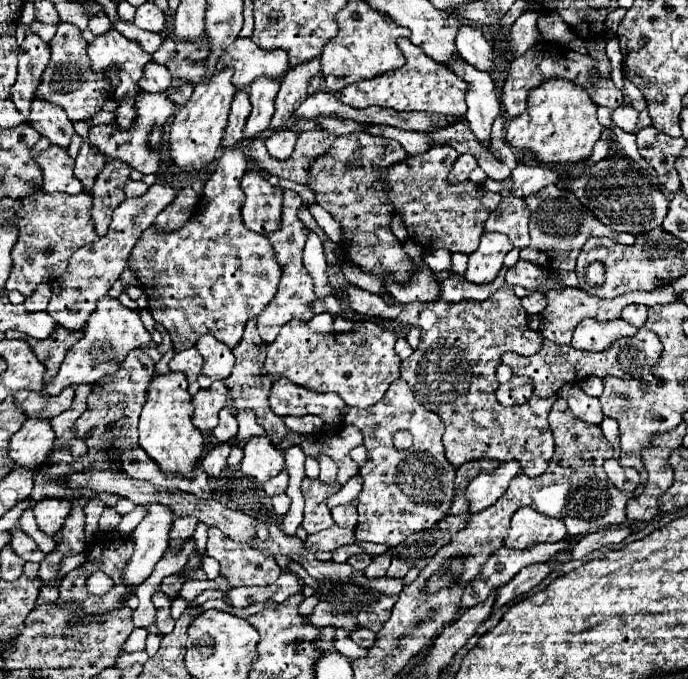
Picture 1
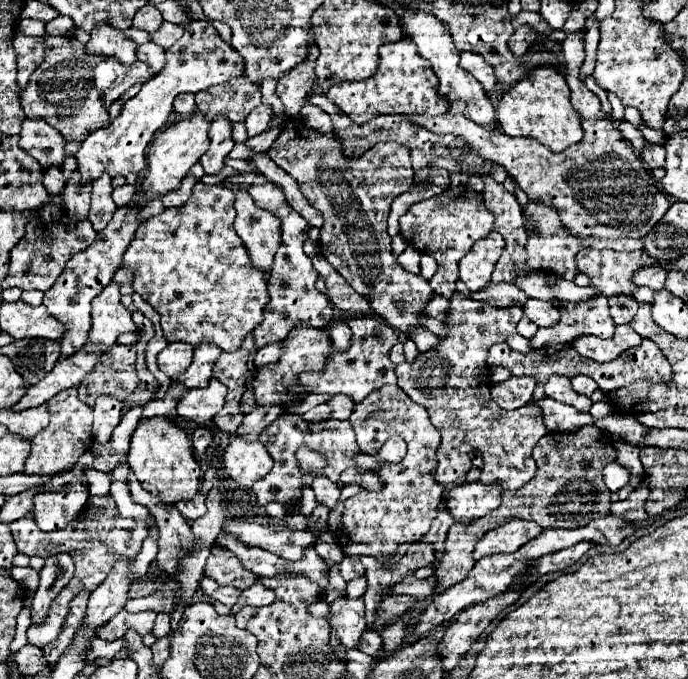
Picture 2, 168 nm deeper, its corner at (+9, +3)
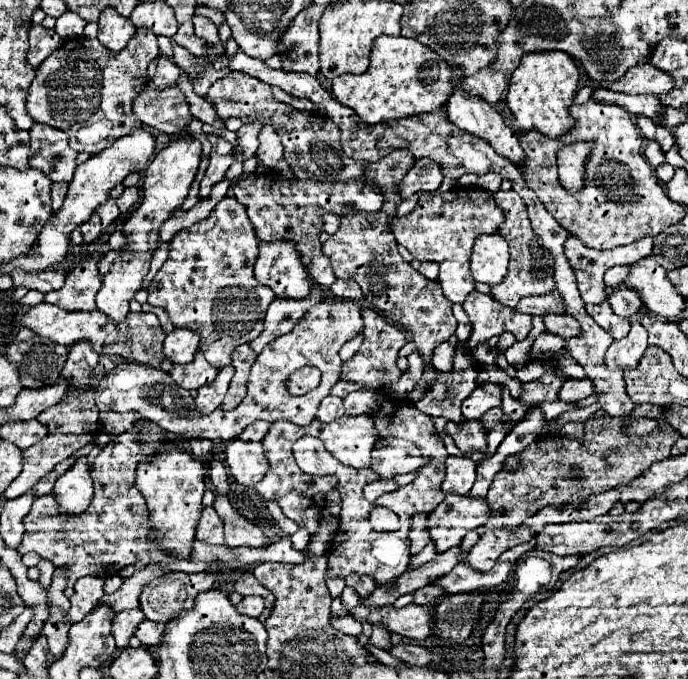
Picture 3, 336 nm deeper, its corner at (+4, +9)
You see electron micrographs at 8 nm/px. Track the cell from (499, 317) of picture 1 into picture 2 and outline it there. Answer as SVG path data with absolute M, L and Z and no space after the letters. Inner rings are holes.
M456 295L454 301L450 301L452 307L446 317L446 327L448 327L448 337L440 339L438 349L420 353L414 363L400 363L396 365L396 377L398 377L398 387L418 405L422 405L428 411L428 417L436 429L442 433L442 443L438 447L438 469L434 479L450 489L454 485L464 485L466 483L466 473L471 468L470 453L480 451L484 457L484 469L482 469L482 483L498 483L506 491L516 491L522 485L526 485L534 475L536 475L536 463L532 459L532 449L538 443L540 437L546 435L546 427L540 417L540 409L534 403L528 403L516 411L504 411L500 409L488 389L488 367L486 367L486 353L494 343L506 341L510 348L520 353L528 353L528 339L518 335L516 325L522 319L522 309L520 307L508 307L508 309L498 309L490 307L488 303L466 299Z

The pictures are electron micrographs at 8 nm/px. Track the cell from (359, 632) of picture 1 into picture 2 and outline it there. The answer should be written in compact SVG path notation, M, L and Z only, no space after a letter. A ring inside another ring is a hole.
M366 631L360 641L360 651L376 657L382 651L382 637L376 631Z

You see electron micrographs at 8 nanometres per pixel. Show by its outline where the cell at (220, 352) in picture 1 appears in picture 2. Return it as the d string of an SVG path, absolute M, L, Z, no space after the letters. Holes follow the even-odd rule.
M212 343L194 347L192 365L182 375L176 375L174 379L180 381L182 385L186 385L188 389L206 387L210 383L210 379L212 379L212 367L214 367L216 359L220 357L220 353L222 351L216 345L212 345Z

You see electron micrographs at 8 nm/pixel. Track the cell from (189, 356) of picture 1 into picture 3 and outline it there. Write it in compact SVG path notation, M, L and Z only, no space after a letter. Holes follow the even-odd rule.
M175 329L165 337L165 345L163 345L163 353L171 363L193 361L197 349L199 349L199 335L189 329Z

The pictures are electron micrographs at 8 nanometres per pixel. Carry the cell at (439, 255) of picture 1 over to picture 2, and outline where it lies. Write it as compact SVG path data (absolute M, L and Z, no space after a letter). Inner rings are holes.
M422 255L422 261L420 261L420 275L426 279L426 281L430 281L432 279L432 275L436 273L436 269L438 269L438 263L436 263L436 259L432 257L432 255Z

